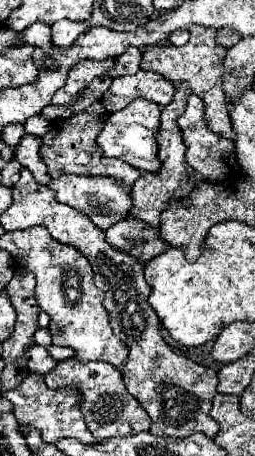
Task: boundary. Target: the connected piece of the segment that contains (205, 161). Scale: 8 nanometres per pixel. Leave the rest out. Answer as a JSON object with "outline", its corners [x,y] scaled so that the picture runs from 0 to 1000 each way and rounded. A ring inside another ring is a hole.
{"outline":[[[773,208],[741,213],[733,239],[702,257],[702,279],[710,279],[710,292],[718,292],[718,309],[733,318],[733,336],[725,336],[733,357],[773,379],[788,379],[812,397],[875,397],[875,393],[890,393],[890,388],[906,388],[914,379],[937,375],[937,357],[929,357],[929,344],[922,344],[914,314],[890,309],[890,305],[851,300],[843,292],[827,292],[812,283],[804,265],[796,265],[796,221]]]}

